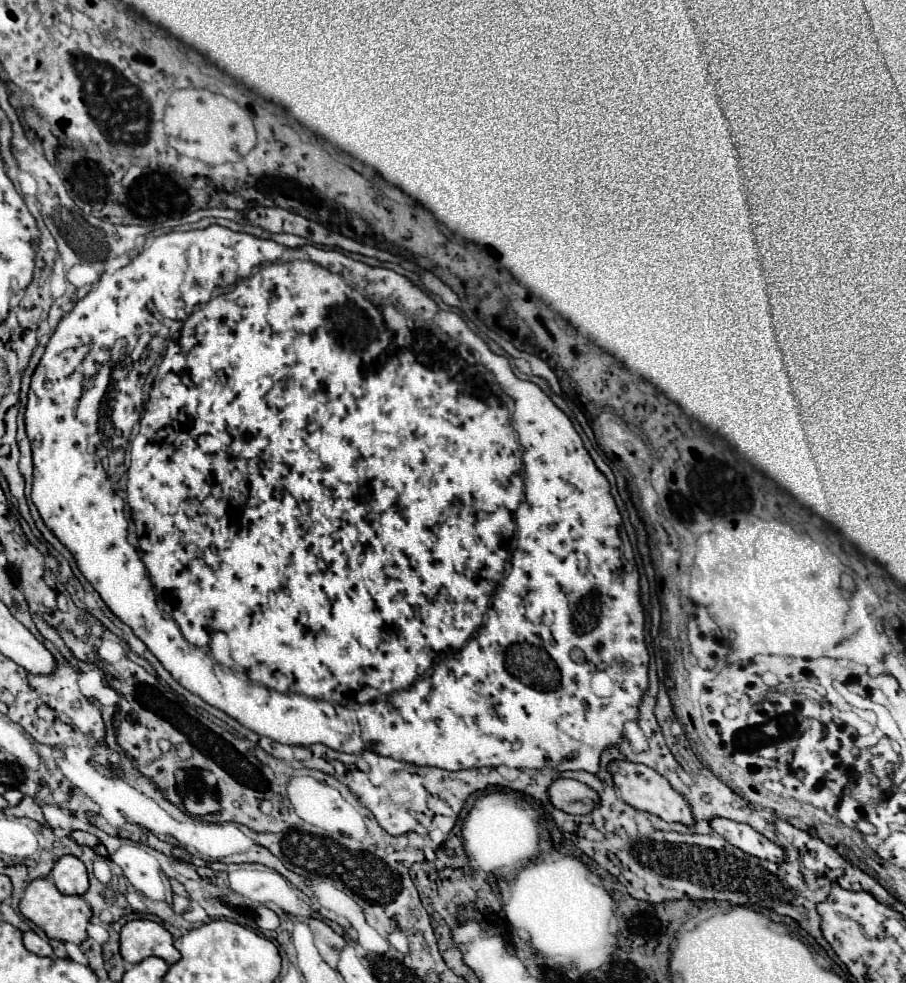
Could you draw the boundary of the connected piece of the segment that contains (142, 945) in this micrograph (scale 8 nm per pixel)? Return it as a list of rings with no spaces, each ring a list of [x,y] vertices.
[[[148,919],[128,921],[120,931],[120,955],[130,965],[136,965],[146,957],[160,957],[168,965],[176,963],[180,953],[172,943],[172,935],[160,923]]]

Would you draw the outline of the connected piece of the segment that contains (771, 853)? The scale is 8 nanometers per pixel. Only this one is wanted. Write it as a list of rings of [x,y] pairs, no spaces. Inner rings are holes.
[[[714,817],[710,821],[710,827],[716,835],[720,835],[722,839],[726,839],[730,845],[742,849],[748,855],[754,855],[758,859],[768,859],[768,861],[784,861],[784,851],[770,843],[766,837],[762,837],[760,833],[756,833],[750,825],[744,823],[736,823],[730,819],[722,819],[722,817]]]

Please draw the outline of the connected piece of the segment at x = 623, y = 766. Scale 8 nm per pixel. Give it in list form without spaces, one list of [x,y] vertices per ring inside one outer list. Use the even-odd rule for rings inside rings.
[[[610,761],[608,773],[612,775],[612,781],[618,789],[618,795],[622,801],[626,801],[626,805],[630,805],[638,811],[652,813],[664,821],[678,821],[684,825],[694,823],[694,817],[692,817],[692,811],[690,811],[686,799],[680,793],[676,793],[670,787],[670,783],[660,773],[650,769],[648,765],[640,765],[640,763],[632,763],[632,761]]]

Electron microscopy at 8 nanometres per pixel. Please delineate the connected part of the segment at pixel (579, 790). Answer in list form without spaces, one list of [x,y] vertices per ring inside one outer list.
[[[554,779],[548,789],[548,799],[556,809],[570,815],[590,813],[598,805],[598,795],[574,779]]]

